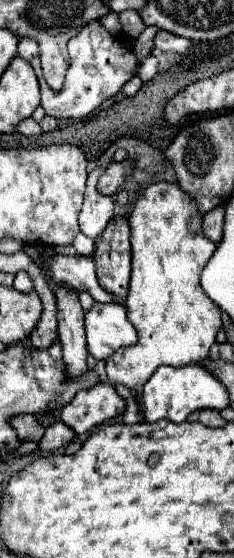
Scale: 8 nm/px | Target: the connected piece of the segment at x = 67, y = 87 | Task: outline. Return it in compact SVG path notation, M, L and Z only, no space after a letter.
M91 21L87 27L79 31L79 35L75 35L69 41L71 67L67 71L61 91L53 91L43 77L39 65L39 45L35 39L29 37L19 39L19 57L29 61L31 67L35 69L41 87L41 107L45 109L47 115L57 119L83 119L91 115L103 101L115 97L121 91L121 87L133 77L133 69L135 69L135 55L125 49L123 41L109 35L103 29L103 25L97 21Z

